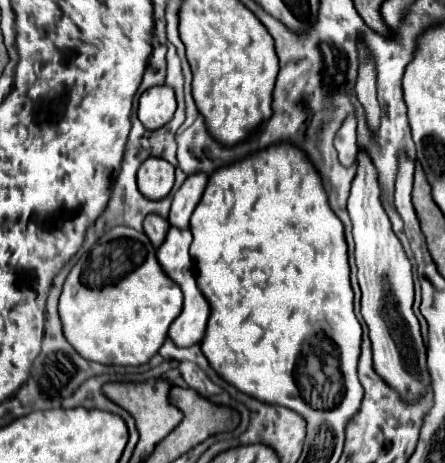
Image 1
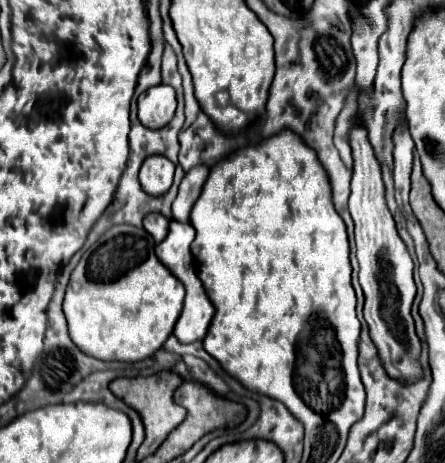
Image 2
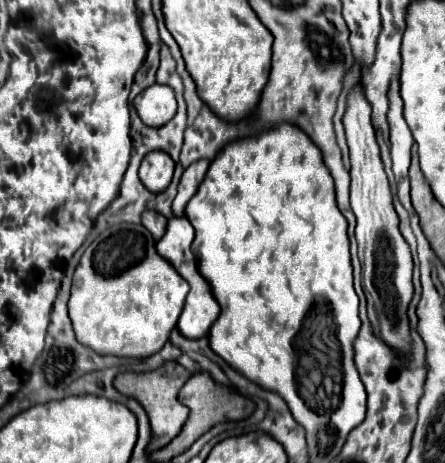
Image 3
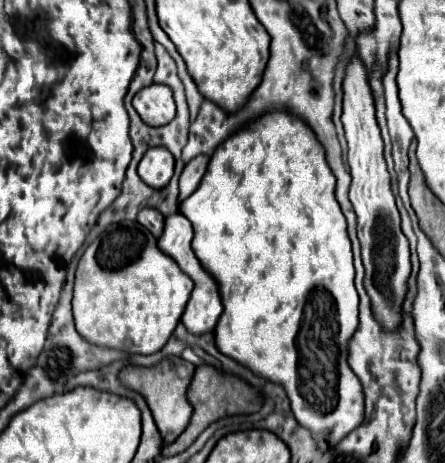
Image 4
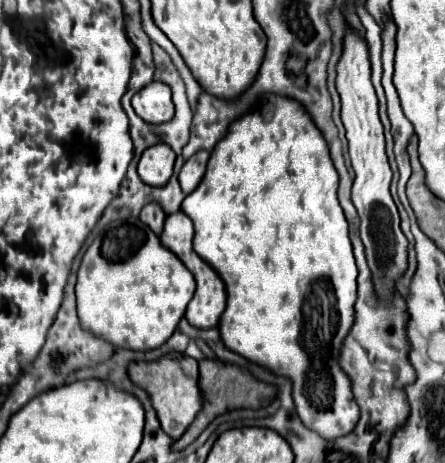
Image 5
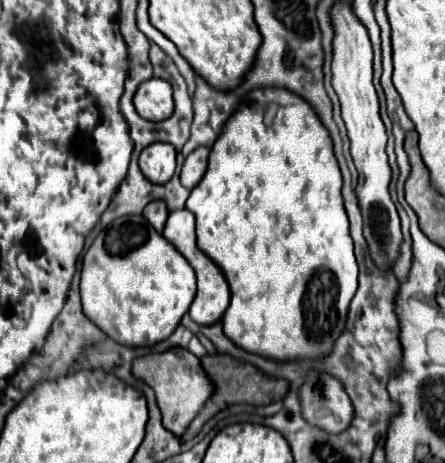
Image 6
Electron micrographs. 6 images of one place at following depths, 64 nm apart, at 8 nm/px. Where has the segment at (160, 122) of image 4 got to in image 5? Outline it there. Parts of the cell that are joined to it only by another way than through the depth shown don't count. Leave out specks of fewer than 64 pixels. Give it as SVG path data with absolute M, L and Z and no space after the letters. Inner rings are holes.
M156 80L146 84L140 92L134 94L132 106L136 114L148 124L162 124L162 122L172 120L174 116L170 86Z

